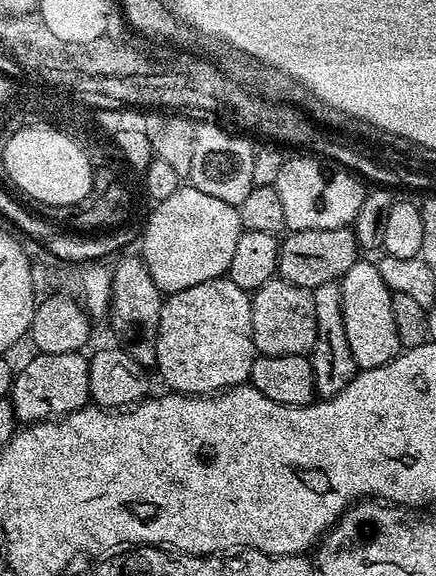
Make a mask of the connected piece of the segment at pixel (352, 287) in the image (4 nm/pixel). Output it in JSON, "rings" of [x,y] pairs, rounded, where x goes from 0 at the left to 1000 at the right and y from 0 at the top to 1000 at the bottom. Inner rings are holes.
{"rings":[[[826,451],[791,472],[791,479],[775,488],[782,507],[782,542],[791,556],[791,585],[800,589],[800,606],[810,609],[810,625],[823,642],[846,639],[874,639],[874,632],[892,632],[920,611],[915,585],[911,583],[911,561],[901,556],[901,528],[897,526],[899,507],[874,486],[874,472],[858,453]]]}

